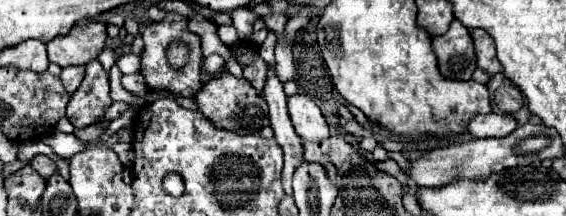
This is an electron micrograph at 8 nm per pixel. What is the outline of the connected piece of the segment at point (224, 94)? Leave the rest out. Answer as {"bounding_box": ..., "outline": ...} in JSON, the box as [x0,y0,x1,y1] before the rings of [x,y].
{"bounding_box":[195,72,269,134],"outline":[[[229,72],[223,74],[221,78],[213,78],[211,82],[207,82],[201,88],[201,92],[197,92],[195,102],[197,102],[197,110],[203,116],[207,116],[211,124],[215,124],[217,128],[231,130],[235,134],[255,134],[261,132],[265,126],[269,126],[267,102],[255,92],[255,88],[245,78],[237,80]]]}

